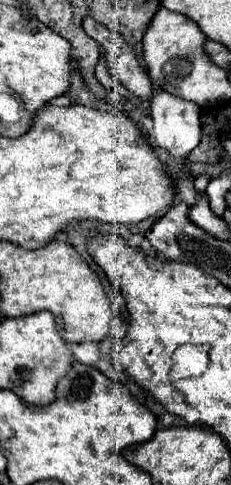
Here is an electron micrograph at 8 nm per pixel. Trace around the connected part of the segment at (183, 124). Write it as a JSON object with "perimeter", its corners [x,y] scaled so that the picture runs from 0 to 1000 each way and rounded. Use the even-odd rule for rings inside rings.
{"perimeter":[[[680,190],[654,202],[654,243],[662,243],[662,285],[680,305],[706,305],[732,313],[732,322],[749,322],[758,330],[792,334],[792,355],[810,363],[835,363],[827,342],[801,334],[801,326],[818,322],[827,309],[844,309],[870,293],[870,227],[853,227],[853,219],[835,219],[827,210],[775,210],[775,202],[749,202],[749,194],[714,194],[714,190]]]}

